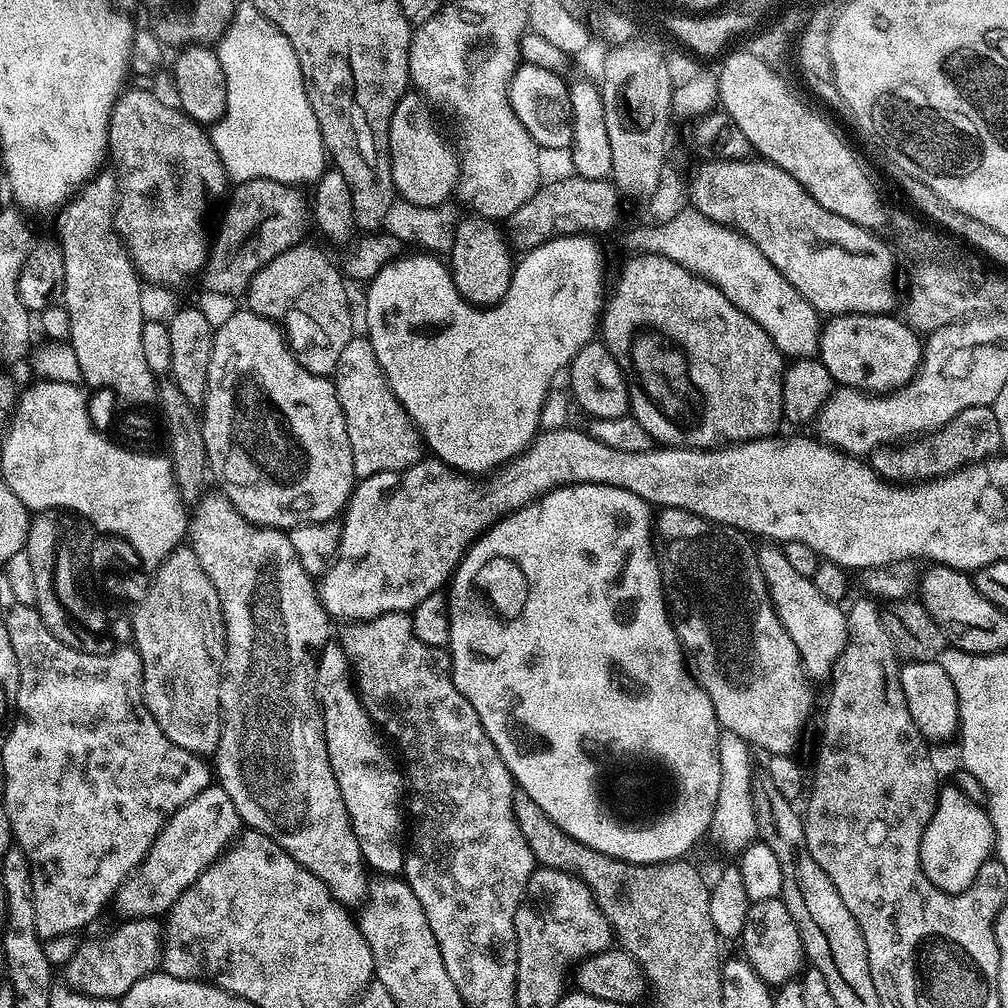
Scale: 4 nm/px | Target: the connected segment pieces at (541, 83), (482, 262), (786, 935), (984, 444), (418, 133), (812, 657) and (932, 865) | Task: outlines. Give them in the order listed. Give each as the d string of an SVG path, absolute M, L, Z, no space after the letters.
M521 63L510 86L510 106L518 114L518 122L526 126L530 138L541 148L571 149L574 138L572 107L570 106L569 81L558 72L542 70L542 66Z
M483 218L461 219L456 226L456 237L450 253L450 271L458 294L462 294L468 303L481 308L491 308L499 302L512 281L514 256L505 233L496 228L499 227L493 221Z
M779 898L749 903L746 926L742 930L740 940L742 945L744 944L743 959L756 971L758 978L762 978L769 986L795 981L805 967L806 957L798 926L794 918L790 918L790 910L786 910L784 901Z
M974 406L970 410L962 410L962 414L950 418L950 422L934 432L907 442L881 444L871 452L870 463L872 469L889 482L923 482L995 457L1001 448L1002 434L998 434L998 418L994 418L991 407Z
M415 91L405 92L398 102L394 114L390 118L390 130L388 131L388 157L390 158L390 170L394 178L397 197L410 202L415 208L418 206L438 206L449 199L448 196L457 191L460 178L460 162L453 145L448 144L440 137L436 124L432 121L433 113L423 96Z
M776 546L760 548L760 569L766 578L768 593L772 605L776 607L782 626L786 626L786 634L794 646L798 646L800 661L804 663L804 671L813 681L827 681L833 675L840 655L848 641L848 618L840 604L832 604L818 590L814 590L814 582L802 574L796 573L790 562L786 562L786 554Z
M959 788L943 789L936 797L936 809L920 843L920 865L928 881L943 892L967 892L978 878L978 870L989 863L995 847L996 831L987 811L970 802Z

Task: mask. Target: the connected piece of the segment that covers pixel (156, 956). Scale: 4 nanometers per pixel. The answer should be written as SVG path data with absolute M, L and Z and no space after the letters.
M145 918L143 920L125 919L121 928L116 928L113 932L108 932L105 936L100 936L97 940L88 940L85 944L80 944L72 952L72 957L68 960L68 965L64 968L63 983L75 992L80 992L83 996L93 996L99 1000L119 1001L121 996L134 986L142 978L146 978L151 972L157 971L162 964L162 924L159 919Z

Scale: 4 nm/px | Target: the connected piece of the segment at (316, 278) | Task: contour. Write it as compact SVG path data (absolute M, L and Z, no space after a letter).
M301 242L293 248L288 248L282 254L278 254L278 258L266 262L266 266L258 270L258 274L254 274L246 293L246 301L248 300L246 308L247 311L265 316L266 319L279 325L289 348L303 368L310 370L315 376L331 377L338 366L338 357L342 354L342 349L354 335L352 308L348 305L348 292L344 289L346 280L341 269L337 264L335 266L322 249L308 243Z

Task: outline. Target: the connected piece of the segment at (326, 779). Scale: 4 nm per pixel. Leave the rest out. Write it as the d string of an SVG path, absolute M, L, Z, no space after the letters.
M207 494L201 495L199 499L195 501L194 511L190 516L190 546L194 550L194 554L198 554L198 562L202 564L202 570L206 570L206 578L210 578L210 582L214 586L216 591L216 599L218 601L218 612L224 615L224 664L222 660L222 675L220 678L220 741L218 742L217 750L214 755L214 776L218 781L218 786L222 790L226 790L226 794L230 794L230 802L234 802L234 810L238 810L241 821L251 831L261 832L266 834L274 842L278 842L278 846L282 846L286 851L293 856L298 863L301 864L306 870L310 870L310 874L314 874L322 883L328 885L328 889L332 891L332 897L340 901L345 906L352 905L351 903L356 900L359 901L361 897L365 895L367 887L369 885L368 877L366 873L366 865L364 863L364 855L360 852L358 846L358 838L354 834L354 830L350 826L350 818L346 814L346 802L342 802L342 790L338 790L338 782L334 778L334 770L330 770L330 762L328 761L328 755L326 754L326 738L324 737L324 723L322 722L322 714L320 713L320 704L316 701L316 658L320 655L320 651L324 648L325 644L329 643L330 636L328 636L328 623L330 623L330 617L327 610L324 609L324 604L320 601L320 593L318 591L317 581L310 574L306 574L306 570L302 570L302 562L298 562L298 554L294 554L294 546L290 542L288 532L278 528L265 528L263 524L252 524L245 516L238 511L233 504L228 501L227 496L223 494L217 494L217 496L207 496Z

